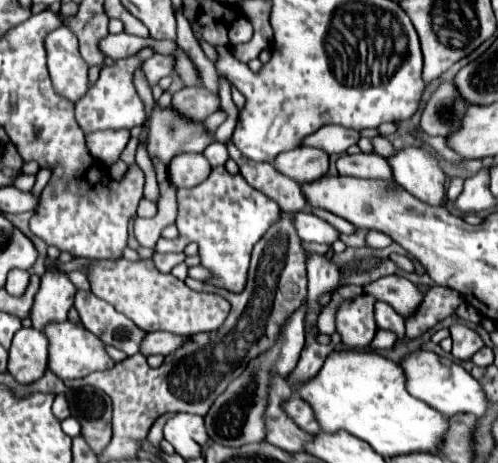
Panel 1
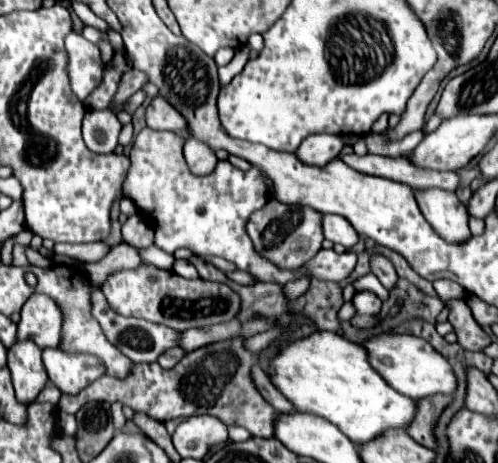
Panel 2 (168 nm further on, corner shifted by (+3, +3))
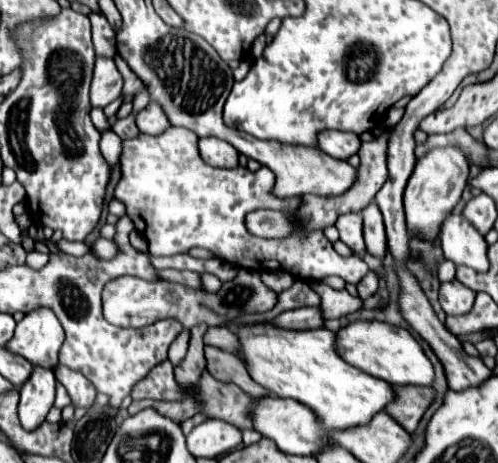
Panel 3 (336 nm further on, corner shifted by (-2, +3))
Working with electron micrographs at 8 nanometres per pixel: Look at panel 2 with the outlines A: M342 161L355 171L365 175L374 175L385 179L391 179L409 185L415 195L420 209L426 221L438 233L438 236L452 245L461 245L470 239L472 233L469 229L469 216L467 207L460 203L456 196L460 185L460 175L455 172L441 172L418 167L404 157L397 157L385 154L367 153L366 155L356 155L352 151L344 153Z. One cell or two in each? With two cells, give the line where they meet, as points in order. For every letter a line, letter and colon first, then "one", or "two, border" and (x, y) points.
A: two, border (413, 190), (423, 187), (438, 187), (454, 192)

